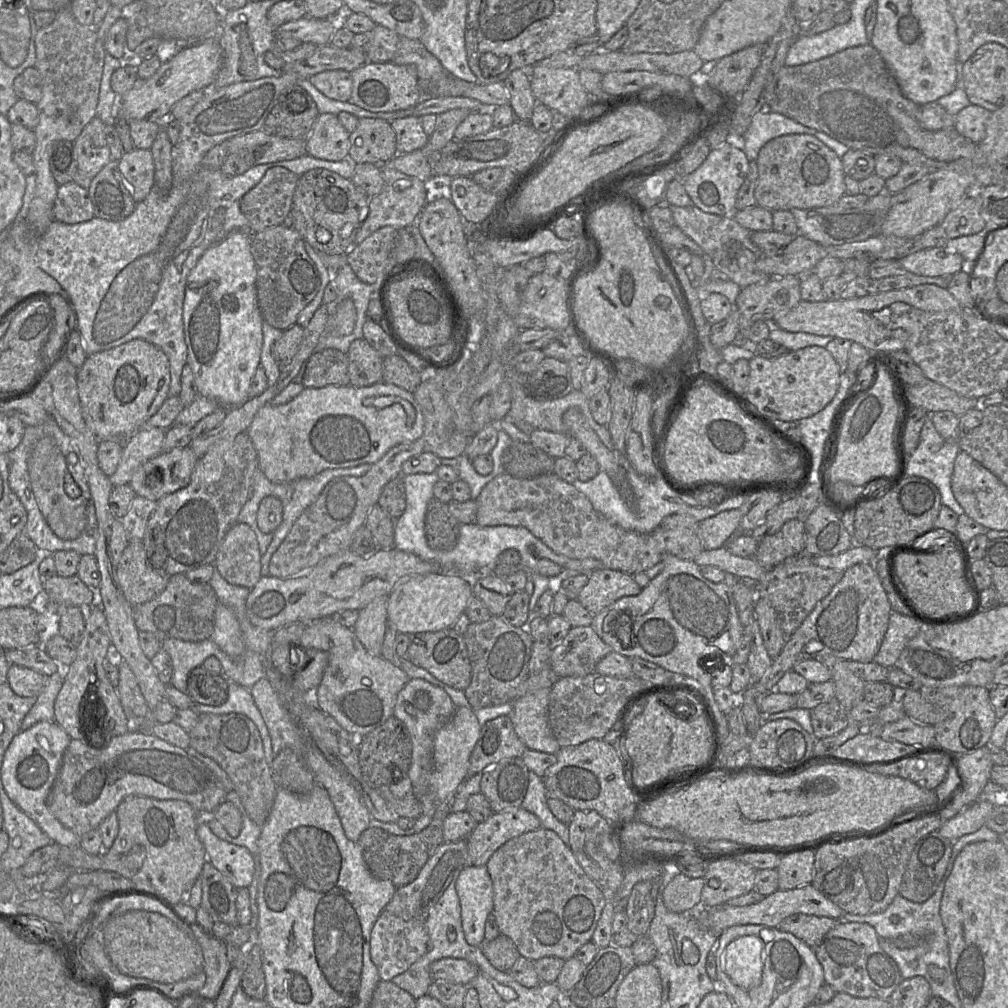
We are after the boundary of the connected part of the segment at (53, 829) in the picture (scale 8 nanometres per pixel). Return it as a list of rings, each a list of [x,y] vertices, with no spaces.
[[[40,721],[25,731],[19,731],[5,752],[1,779],[9,798],[37,823],[52,842],[73,847],[79,845],[80,837],[63,826],[47,806],[47,798],[70,740],[55,721]]]

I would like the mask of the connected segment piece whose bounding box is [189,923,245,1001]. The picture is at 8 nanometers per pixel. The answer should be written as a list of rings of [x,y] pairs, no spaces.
[[[197,923],[189,927],[201,947],[204,959],[206,981],[198,994],[214,1001],[228,977],[233,962],[244,953],[245,948],[227,946],[224,942],[204,932]]]

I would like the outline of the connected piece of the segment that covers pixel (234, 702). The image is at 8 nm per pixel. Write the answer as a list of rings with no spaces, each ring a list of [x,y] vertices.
[[[228,681],[227,699],[221,706],[207,706],[194,704],[193,709],[198,714],[243,714],[248,717],[257,727],[265,754],[266,762],[271,766],[273,761],[273,750],[271,737],[260,711],[255,705],[254,699],[248,688],[244,688],[234,682]]]

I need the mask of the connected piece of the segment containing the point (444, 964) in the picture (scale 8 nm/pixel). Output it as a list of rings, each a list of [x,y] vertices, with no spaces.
[[[441,958],[430,966],[433,981],[443,980],[467,987],[477,973],[477,967],[465,959]]]

